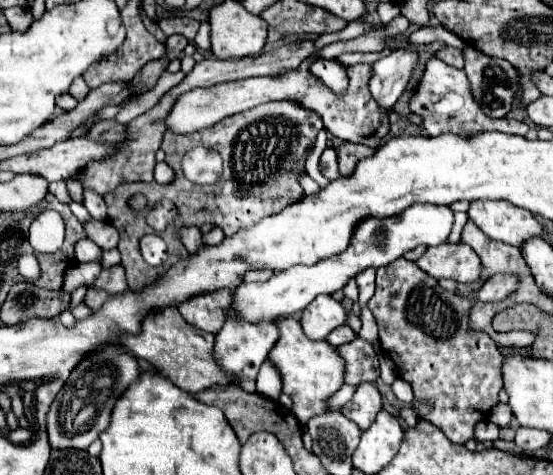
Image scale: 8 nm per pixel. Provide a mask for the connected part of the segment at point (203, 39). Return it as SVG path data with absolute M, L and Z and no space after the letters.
M201 21L201 29L199 29L197 37L193 39L193 43L199 49L209 49L209 23L207 21Z

